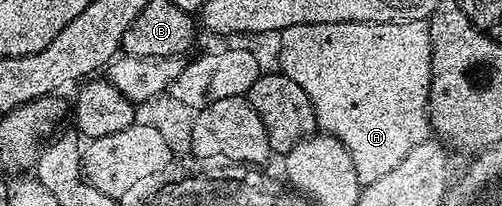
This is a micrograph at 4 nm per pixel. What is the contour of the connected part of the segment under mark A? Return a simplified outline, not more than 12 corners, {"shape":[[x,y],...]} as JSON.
{"shape":[[424,22],[294,25],[278,68],[364,186],[428,140]]}

